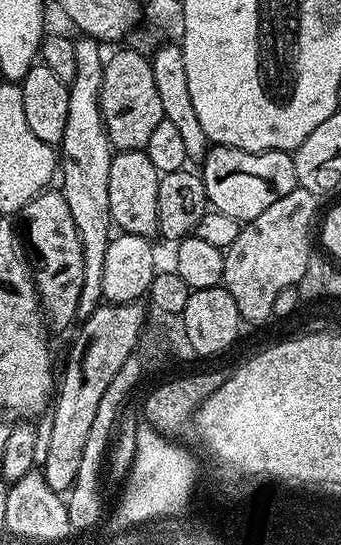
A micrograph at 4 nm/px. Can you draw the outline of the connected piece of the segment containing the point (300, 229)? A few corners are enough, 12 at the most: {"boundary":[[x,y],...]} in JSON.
{"boundary":[[298,186],[242,223],[223,286],[246,325],[273,316],[315,249]]}

